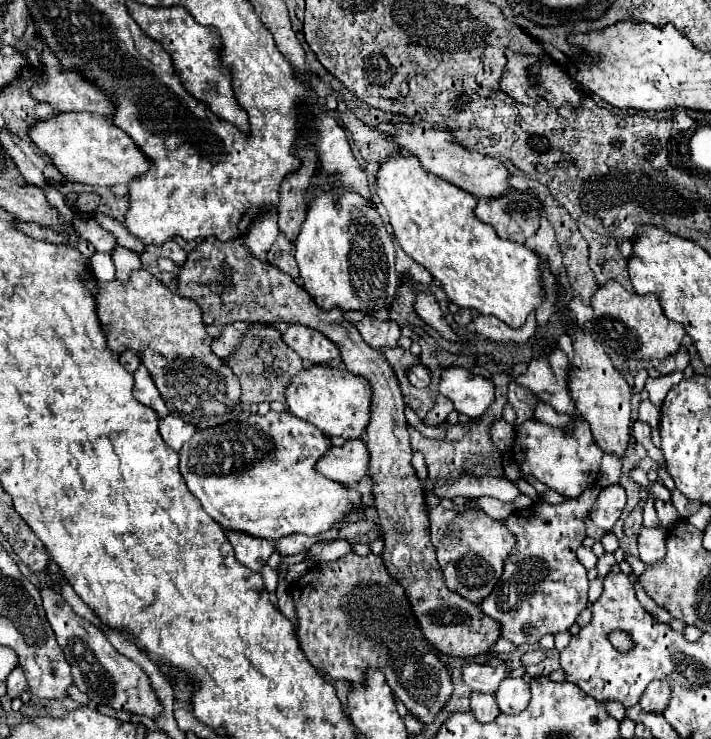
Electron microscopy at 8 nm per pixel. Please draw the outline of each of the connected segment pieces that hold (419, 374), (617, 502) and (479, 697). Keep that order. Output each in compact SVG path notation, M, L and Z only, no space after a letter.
M418 363L418 365L412 365L412 367L410 367L408 379L410 379L410 383L412 383L414 387L426 389L426 387L432 383L432 373L430 373L428 367L424 367L424 365Z
M610 485L600 491L600 495L590 511L590 519L594 521L596 527L610 531L614 527L614 523L618 521L624 505L626 505L624 489L620 485Z
M472 693L472 697L470 697L470 711L476 715L476 719L480 723L488 723L488 721L496 719L496 715L500 713L496 709L494 697L486 695L486 693Z

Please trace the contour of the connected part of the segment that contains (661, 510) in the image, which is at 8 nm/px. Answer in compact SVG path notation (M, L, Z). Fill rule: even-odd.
M656 499L656 501L654 501L654 507L656 507L656 513L658 513L658 519L660 519L660 525L662 525L662 527L668 527L668 525L676 523L676 519L680 519L680 515L678 515L678 511L674 509L672 503L666 503L666 501Z

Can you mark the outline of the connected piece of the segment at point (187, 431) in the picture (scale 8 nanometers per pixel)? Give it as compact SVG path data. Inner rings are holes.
M168 415L166 419L160 421L160 435L166 445L170 445L174 451L180 451L180 447L192 439L196 433L194 425L186 425L184 421Z

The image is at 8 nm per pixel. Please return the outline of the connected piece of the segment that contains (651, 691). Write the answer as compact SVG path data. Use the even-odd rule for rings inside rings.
M652 681L646 691L642 693L640 699L640 707L644 711L664 711L664 707L668 705L668 697L670 697L670 689L666 681Z

